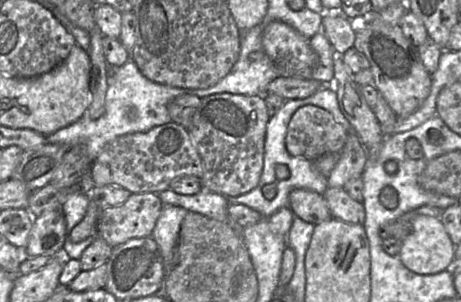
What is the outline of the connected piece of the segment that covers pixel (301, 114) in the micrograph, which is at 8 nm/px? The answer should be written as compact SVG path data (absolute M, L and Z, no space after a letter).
M312 105L299 108L291 117L285 146L291 156L316 161L329 154L339 154L348 132L328 111Z

